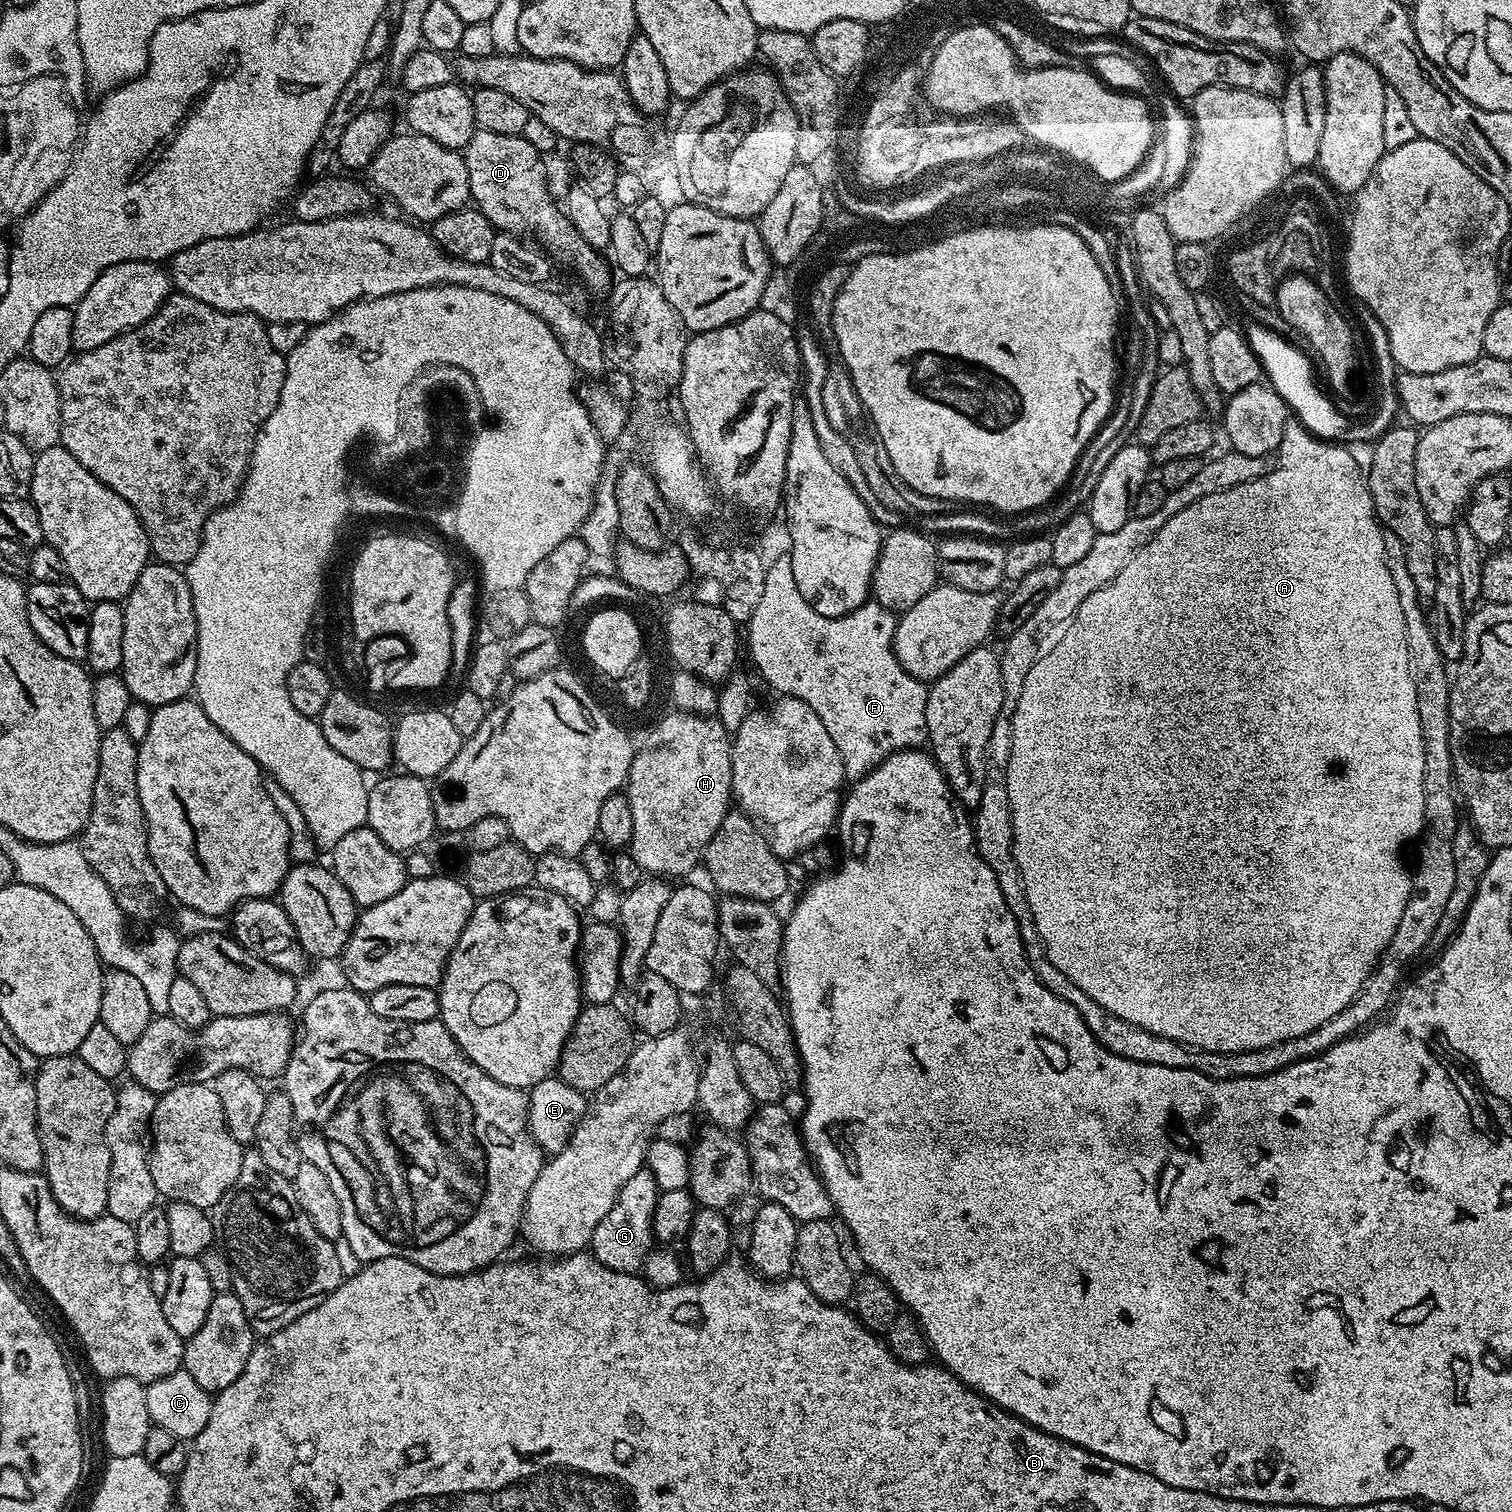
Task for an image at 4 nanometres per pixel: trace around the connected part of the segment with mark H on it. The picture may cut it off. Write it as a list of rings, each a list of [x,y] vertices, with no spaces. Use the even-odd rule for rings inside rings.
[[[677,711],[670,720],[661,722],[657,733],[636,759],[632,774],[632,793],[628,795],[628,812],[632,815],[634,834],[630,851],[637,869],[656,878],[684,876],[701,859],[708,843],[714,838],[722,818],[726,818],[733,803],[732,741],[715,715],[696,716],[693,712]]]

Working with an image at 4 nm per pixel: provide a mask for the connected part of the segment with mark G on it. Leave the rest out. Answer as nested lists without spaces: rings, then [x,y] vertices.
[[[647,1170],[636,1172],[634,1178],[630,1178],[630,1182],[622,1186],[614,1206],[610,1206],[610,1214],[606,1214],[602,1222],[598,1222],[592,1235],[590,1251],[598,1262],[602,1262],[602,1266],[615,1272],[636,1274],[641,1271],[644,1260],[654,1248],[652,1219],[660,1193],[654,1174]]]

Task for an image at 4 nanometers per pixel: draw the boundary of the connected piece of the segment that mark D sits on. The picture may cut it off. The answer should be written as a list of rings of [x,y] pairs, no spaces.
[[[480,128],[462,149],[462,155],[470,178],[471,203],[486,214],[497,233],[531,238],[537,245],[540,243],[539,247],[545,253],[553,252],[562,263],[569,264],[592,292],[604,294],[612,288],[614,272],[609,261],[579,236],[578,230],[568,220],[568,213],[551,196],[544,157],[524,135],[494,134]]]

